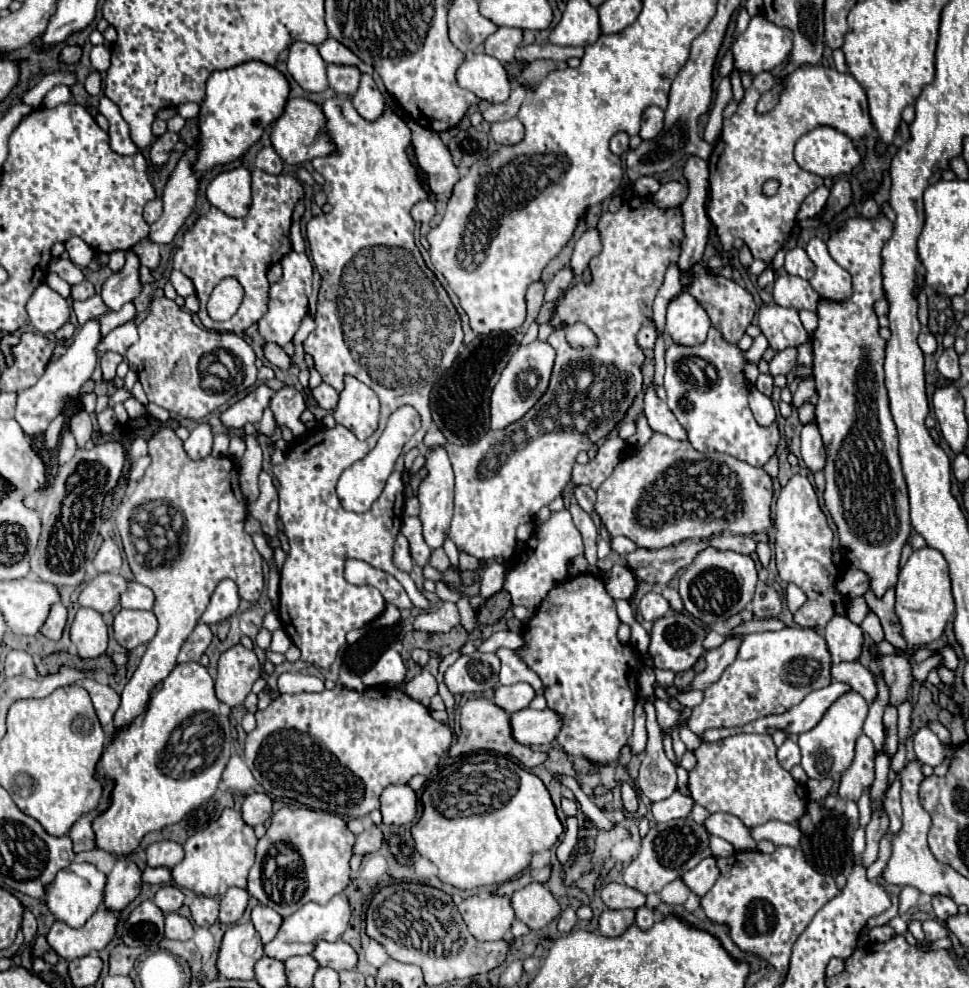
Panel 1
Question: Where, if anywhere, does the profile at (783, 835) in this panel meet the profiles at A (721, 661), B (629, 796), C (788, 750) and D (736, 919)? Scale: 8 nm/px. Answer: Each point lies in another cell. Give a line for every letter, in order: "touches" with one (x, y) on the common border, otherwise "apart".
A: apart
B: apart
C: apart
D: touches (788, 846)

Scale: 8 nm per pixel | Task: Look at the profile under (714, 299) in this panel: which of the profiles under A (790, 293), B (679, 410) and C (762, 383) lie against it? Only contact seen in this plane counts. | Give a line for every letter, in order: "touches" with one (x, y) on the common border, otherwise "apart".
A: apart
B: touches (722, 335)
C: apart

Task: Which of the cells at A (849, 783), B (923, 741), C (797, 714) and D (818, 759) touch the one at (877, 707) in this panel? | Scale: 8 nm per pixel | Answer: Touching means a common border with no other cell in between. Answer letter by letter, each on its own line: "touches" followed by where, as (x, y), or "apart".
A: touches (870, 740)
B: apart
C: apart
D: touches (867, 712)

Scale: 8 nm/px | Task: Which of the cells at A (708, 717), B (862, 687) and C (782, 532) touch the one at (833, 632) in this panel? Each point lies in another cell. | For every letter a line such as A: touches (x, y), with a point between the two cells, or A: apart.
A: touches (827, 646)
B: touches (844, 661)
C: touches (830, 620)

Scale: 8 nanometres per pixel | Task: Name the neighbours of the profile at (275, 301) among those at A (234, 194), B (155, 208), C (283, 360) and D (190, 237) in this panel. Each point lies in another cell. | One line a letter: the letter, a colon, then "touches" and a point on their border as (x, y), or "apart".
A: apart
B: apart
C: touches (274, 342)
D: touches (266, 305)

